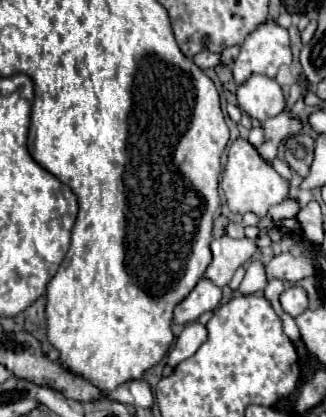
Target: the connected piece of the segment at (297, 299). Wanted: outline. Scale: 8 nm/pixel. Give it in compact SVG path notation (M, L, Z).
M290 286L282 292L280 296L280 304L284 308L284 312L288 312L290 316L298 316L308 308L308 296L306 290L302 286Z

